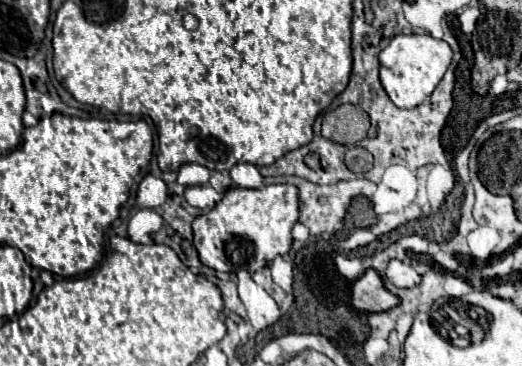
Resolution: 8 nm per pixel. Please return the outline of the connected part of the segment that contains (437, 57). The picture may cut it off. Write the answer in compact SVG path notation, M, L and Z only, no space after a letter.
M398 34L380 52L380 80L398 108L414 108L430 98L452 62L452 48L430 34Z

